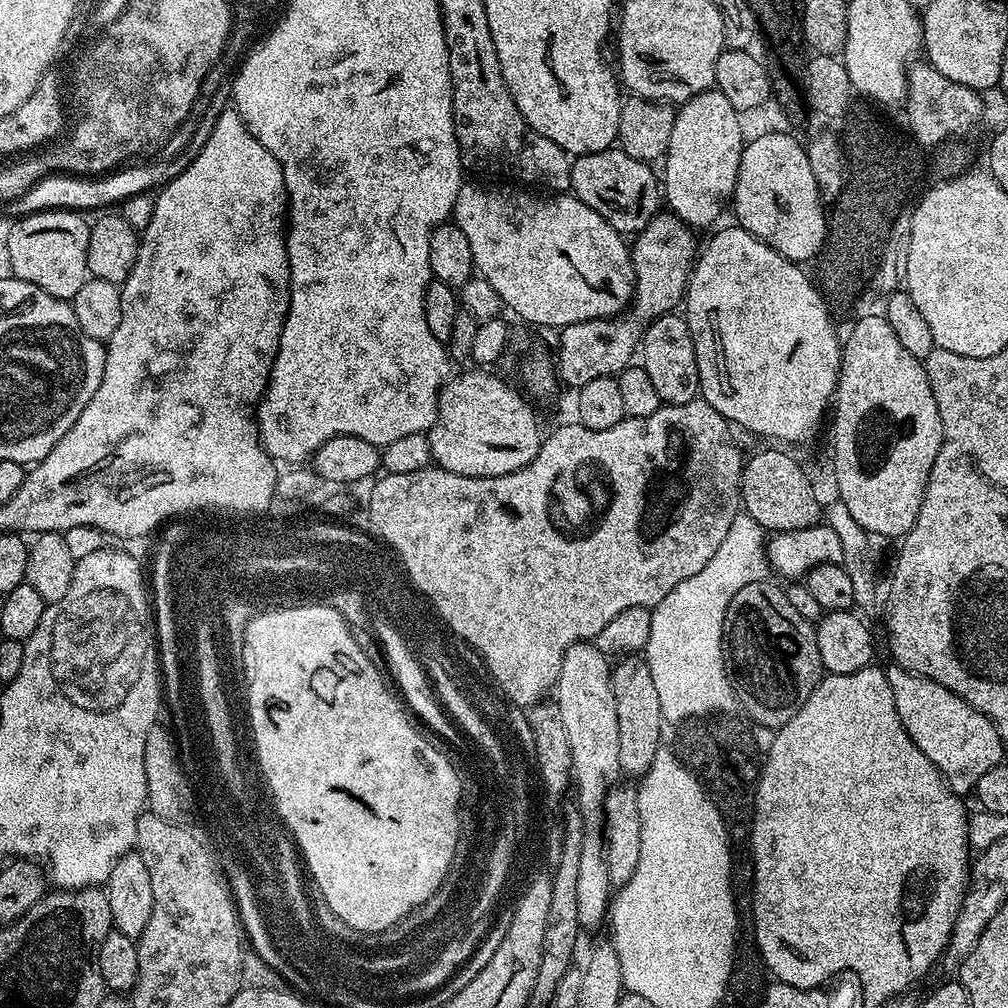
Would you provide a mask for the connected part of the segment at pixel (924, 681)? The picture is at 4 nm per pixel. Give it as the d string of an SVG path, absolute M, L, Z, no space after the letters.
M895 666L887 669L890 690L894 690L894 706L898 710L898 718L902 718L902 726L906 734L934 762L936 769L948 780L948 784L960 797L964 798L975 789L976 783L988 770L996 768L1004 757L1005 741L1001 740L994 722L986 714L982 714L974 706L970 706L958 694L946 690L938 682L934 682L925 676L919 676L913 672L907 672L905 668Z

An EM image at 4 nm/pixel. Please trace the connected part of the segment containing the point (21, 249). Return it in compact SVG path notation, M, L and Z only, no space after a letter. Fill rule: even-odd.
M45 210L43 212L33 212L21 219L18 224L18 232L24 237L20 244L11 245L11 255L21 260L21 272L18 272L19 279L31 284L42 285L52 296L57 296L59 300L71 301L78 290L90 279L88 271L88 243L90 242L90 228L79 211L76 210Z

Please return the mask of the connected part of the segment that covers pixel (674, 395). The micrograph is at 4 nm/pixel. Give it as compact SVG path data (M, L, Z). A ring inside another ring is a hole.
M683 315L658 316L651 321L644 329L638 356L644 359L642 367L650 374L650 382L654 382L654 390L658 390L658 398L664 404L685 404L700 396L694 338L690 338L690 326Z

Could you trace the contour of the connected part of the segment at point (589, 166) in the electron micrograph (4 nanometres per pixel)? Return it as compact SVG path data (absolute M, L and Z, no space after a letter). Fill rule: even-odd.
M618 146L578 156L572 160L571 195L582 201L590 210L602 214L614 230L622 234L638 234L652 221L662 208L662 184L652 173L651 163L630 158Z

